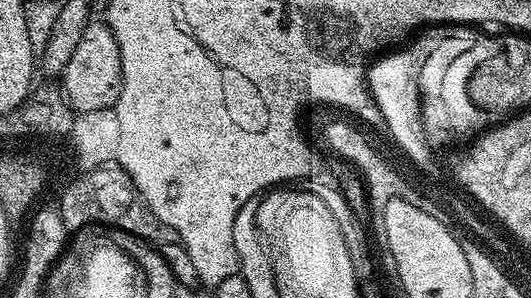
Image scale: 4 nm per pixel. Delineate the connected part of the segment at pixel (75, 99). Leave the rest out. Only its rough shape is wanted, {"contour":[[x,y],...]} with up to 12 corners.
{"contour":[[108,23],[85,27],[63,73],[77,114],[121,93],[119,42]]}

